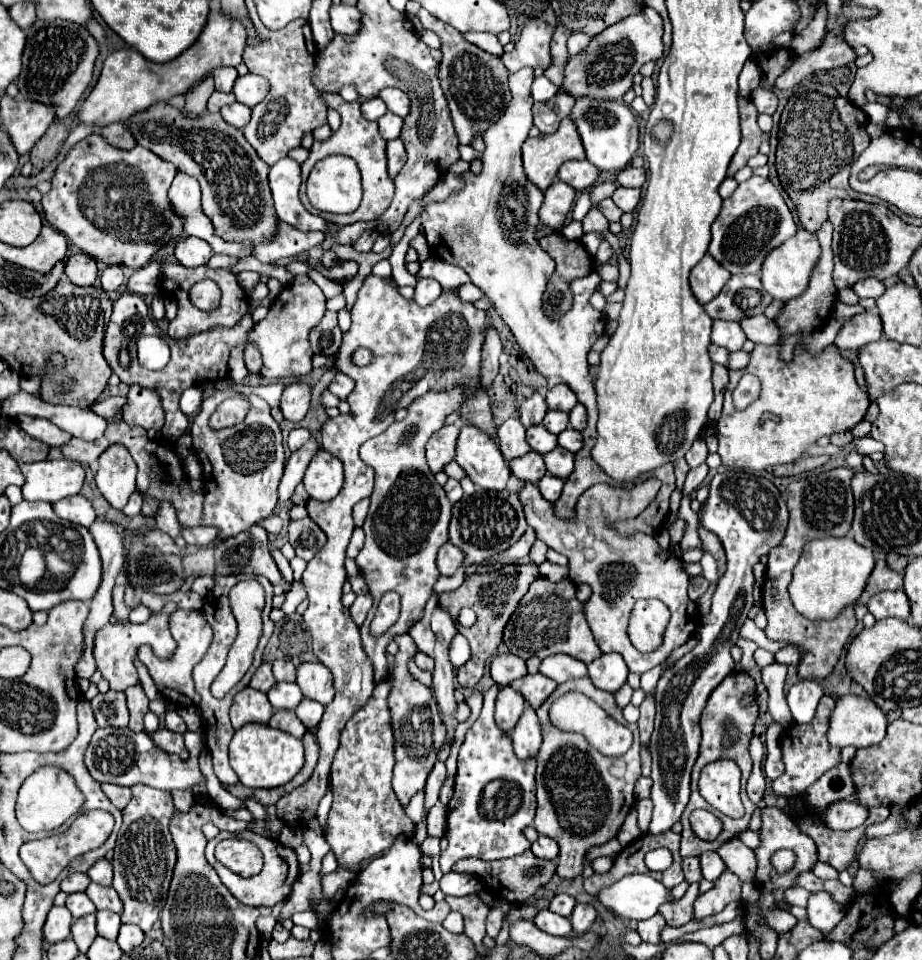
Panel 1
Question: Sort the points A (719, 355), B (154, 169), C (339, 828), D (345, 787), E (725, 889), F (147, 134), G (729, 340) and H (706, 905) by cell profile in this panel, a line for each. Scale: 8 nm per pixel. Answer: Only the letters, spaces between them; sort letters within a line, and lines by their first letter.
A
B
C D
E H
F
G

